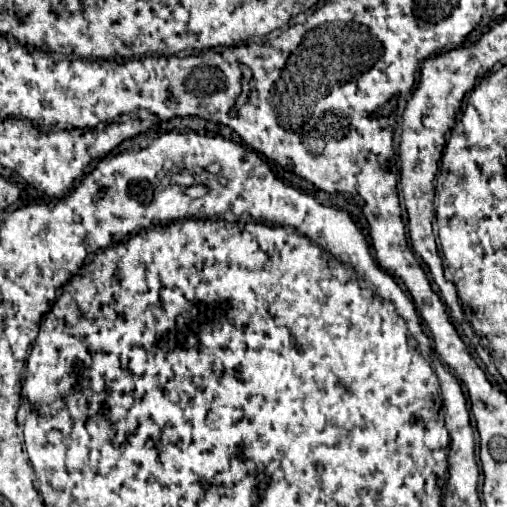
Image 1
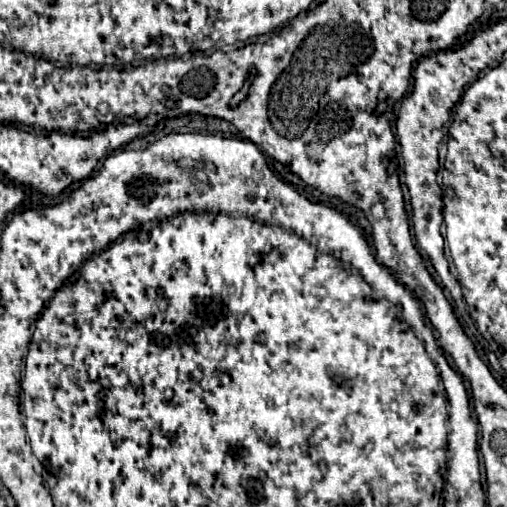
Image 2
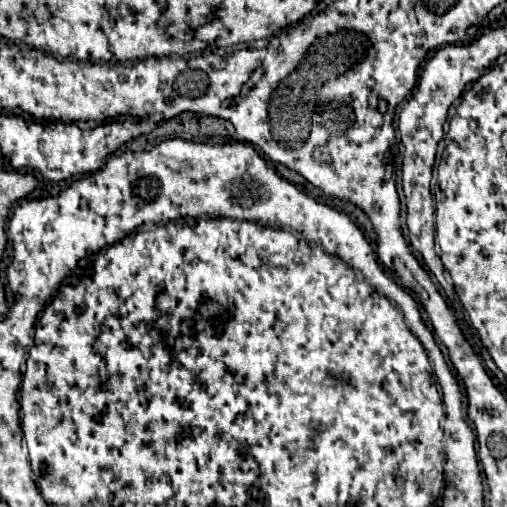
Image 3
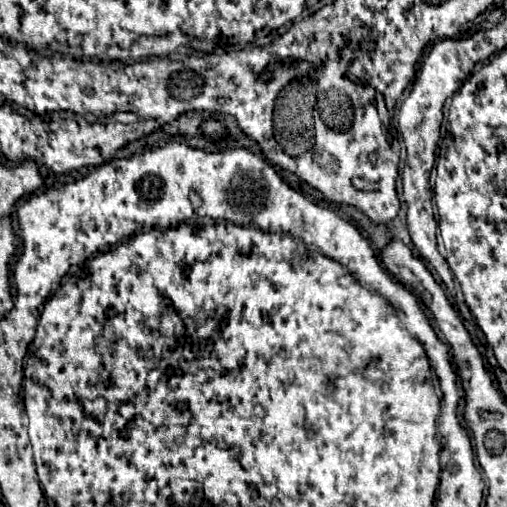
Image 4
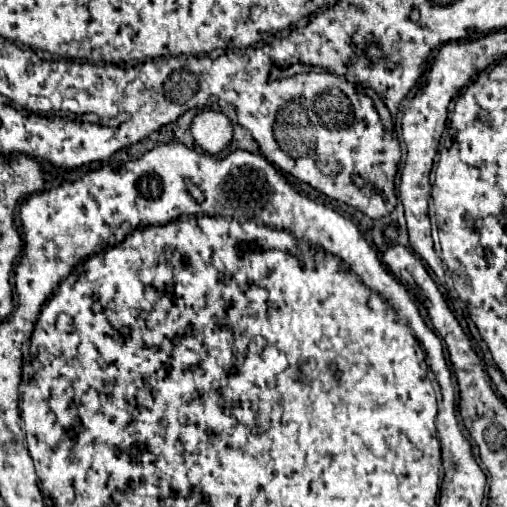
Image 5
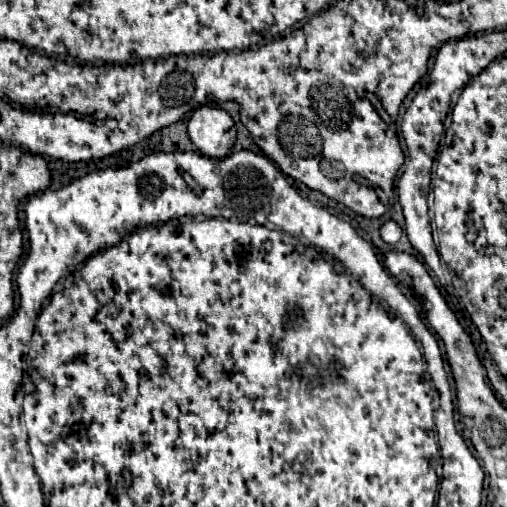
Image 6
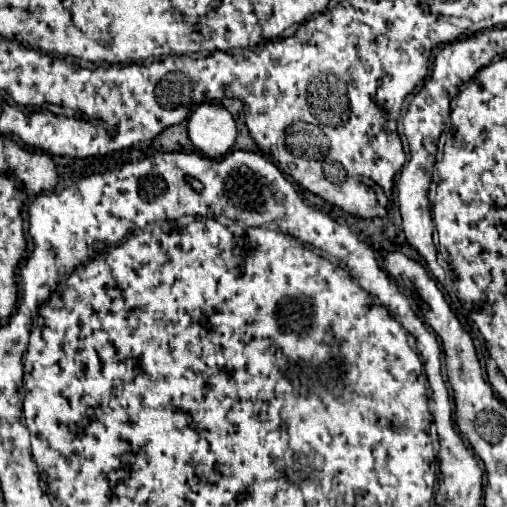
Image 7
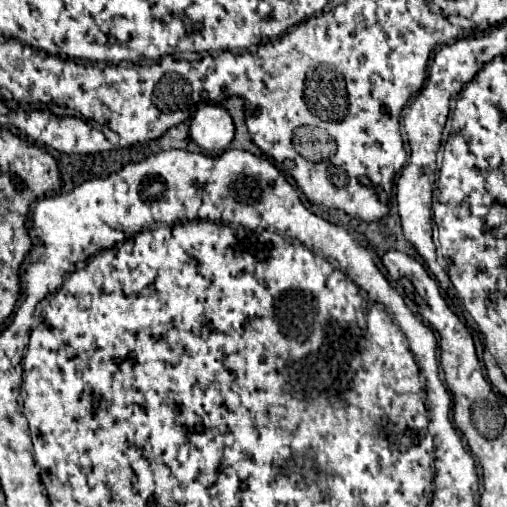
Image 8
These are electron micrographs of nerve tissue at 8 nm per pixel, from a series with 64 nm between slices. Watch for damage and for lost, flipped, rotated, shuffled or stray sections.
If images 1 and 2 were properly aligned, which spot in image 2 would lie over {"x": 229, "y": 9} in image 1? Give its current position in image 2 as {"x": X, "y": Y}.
{"x": 231, "y": 8}

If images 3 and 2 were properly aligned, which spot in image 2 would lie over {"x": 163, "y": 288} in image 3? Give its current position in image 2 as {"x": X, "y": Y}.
{"x": 159, "y": 288}

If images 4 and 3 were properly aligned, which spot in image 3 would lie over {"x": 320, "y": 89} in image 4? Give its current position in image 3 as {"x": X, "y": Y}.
{"x": 318, "y": 93}

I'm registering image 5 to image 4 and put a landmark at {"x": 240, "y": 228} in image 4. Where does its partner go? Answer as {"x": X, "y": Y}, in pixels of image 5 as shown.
{"x": 240, "y": 224}

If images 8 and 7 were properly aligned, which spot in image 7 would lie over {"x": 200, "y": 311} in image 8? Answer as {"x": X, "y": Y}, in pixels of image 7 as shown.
{"x": 200, "y": 311}

